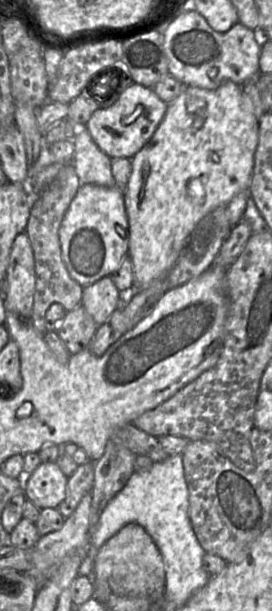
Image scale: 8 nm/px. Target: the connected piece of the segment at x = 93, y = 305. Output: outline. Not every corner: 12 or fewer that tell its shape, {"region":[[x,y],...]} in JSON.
{"region":[[112,276],[84,287],[81,305],[100,326],[127,295]]}

